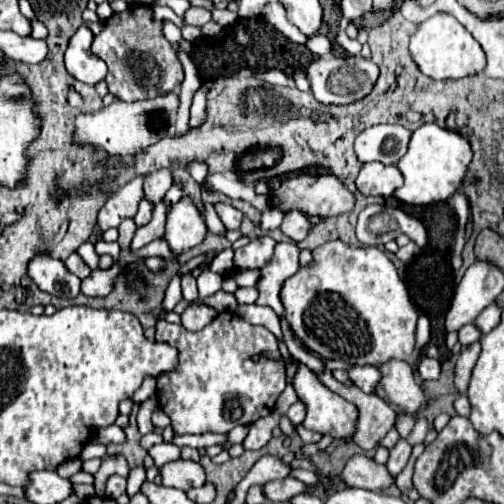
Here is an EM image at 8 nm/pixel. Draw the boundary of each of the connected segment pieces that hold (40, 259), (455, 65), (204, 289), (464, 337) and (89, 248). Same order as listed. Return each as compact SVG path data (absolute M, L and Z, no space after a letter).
M47 251L37 253L27 267L31 281L41 289L55 297L75 297L79 295L79 277L73 275L61 259L53 259Z
M437 13L423 21L411 37L411 57L423 75L431 79L463 79L485 69L485 53L469 31L449 13Z
M203 269L203 273L197 277L197 287L199 287L199 297L209 297L213 293L217 293L221 289L221 283L223 283L223 277L209 271L209 269Z
M465 325L465 327L459 329L459 343L461 343L463 347L467 347L469 343L479 341L479 339L481 339L481 333L479 333L473 325Z
M85 241L85 243L77 249L77 253L81 255L81 259L83 259L91 269L97 269L97 267L99 267L99 255L97 255L97 251L95 251L95 245L93 245L93 243Z

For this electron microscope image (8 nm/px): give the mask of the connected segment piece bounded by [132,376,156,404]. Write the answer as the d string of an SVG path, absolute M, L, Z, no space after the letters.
M150 376L144 379L141 386L139 387L139 389L137 389L132 398L134 398L134 400L137 400L137 404L140 404L155 394L156 379Z

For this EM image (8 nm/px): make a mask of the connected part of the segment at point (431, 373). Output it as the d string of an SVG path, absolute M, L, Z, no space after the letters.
M423 357L417 365L417 371L421 375L421 379L437 379L439 377L439 371L441 371L441 365L437 359L429 359L429 357Z

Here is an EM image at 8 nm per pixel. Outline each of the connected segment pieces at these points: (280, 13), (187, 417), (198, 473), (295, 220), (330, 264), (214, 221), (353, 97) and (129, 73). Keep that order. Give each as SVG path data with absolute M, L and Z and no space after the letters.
M267 3L267 5L263 7L261 15L263 15L263 19L265 19L269 25L273 25L277 31L281 31L289 41L305 45L307 37L301 35L301 31L297 31L297 27L293 27L293 23L289 23L289 19L287 19L287 15L285 15L285 7L282 3Z
M231 311L219 313L205 329L201 331L185 331L185 327L157 321L155 325L155 341L169 343L177 349L179 365L175 371L157 377L157 399L161 409L169 415L173 431L177 435L185 433L229 433L237 425L255 423L259 417L269 415L275 409L277 397L285 389L285 367L277 363L277 359L253 359L253 355L261 355L261 351L269 351L269 355L279 355L279 345L275 335L259 325L251 325L237 317Z
M185 459L165 463L163 467L159 467L159 473L165 487L177 487L183 491L187 491L189 487L201 487L207 481L207 475L201 463L185 461Z
M301 211L285 213L283 223L281 223L281 231L293 241L303 241L309 233L309 227L311 227L311 223L307 221L307 215Z
M329 241L317 249L313 249L313 263L311 265L305 265L301 267L293 277L289 277L283 287L281 287L281 303L285 307L285 319L289 321L295 337L299 337L311 351L327 357L327 359L335 359L335 361L341 361L341 363L349 363L349 365L379 365L379 363L385 363L389 359L401 359L401 361L407 361L411 355L413 355L413 349L415 349L415 325L417 325L417 309L415 305L411 303L409 299L409 291L405 287L405 283L399 279L397 275L397 269L395 265L387 259L387 255L379 249L379 247L349 247L345 245L343 241Z
M203 203L203 207L205 207L205 219L207 219L207 227L209 227L213 233L217 233L217 235L225 233L225 227L223 227L221 219L217 217L217 213L215 213L213 205L211 205L211 203Z
M325 55L325 57L317 57L307 65L307 79L311 83L311 91L315 95L315 99L319 103L331 105L345 105L345 103L353 103L361 97L365 97L373 83L379 77L379 67L371 61L365 59L361 55L357 57L335 57L335 55Z
M133 3L123 13L113 13L99 37L95 37L91 51L101 57L107 67L107 87L121 101L143 101L157 95L175 91L183 81L183 67L177 59L177 51L163 35L163 21L153 17L153 9L143 3Z

